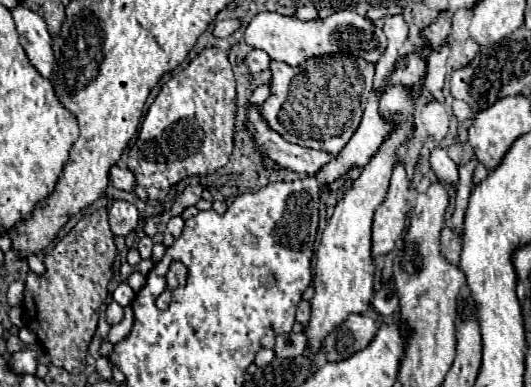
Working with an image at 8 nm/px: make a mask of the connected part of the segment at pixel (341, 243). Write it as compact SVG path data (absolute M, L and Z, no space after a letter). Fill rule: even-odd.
M393 86L385 90L385 94L381 96L379 110L387 120L391 120L397 126L397 130L385 140L385 144L369 160L369 164L361 168L361 176L355 178L353 188L347 190L343 200L337 202L335 212L321 234L321 242L317 248L315 278L313 278L315 294L311 298L311 318L309 318L309 324L305 326L307 348L313 354L321 350L323 340L335 326L345 322L349 314L363 314L371 304L373 284L375 284L375 262L371 256L371 220L373 220L375 208L385 198L393 166L399 162L397 152L401 144L409 138L415 106L417 106L417 98L413 92L407 92L401 86Z

